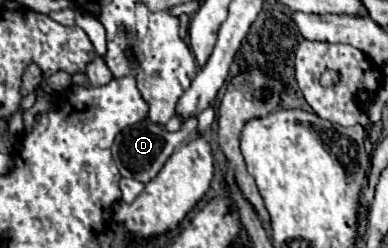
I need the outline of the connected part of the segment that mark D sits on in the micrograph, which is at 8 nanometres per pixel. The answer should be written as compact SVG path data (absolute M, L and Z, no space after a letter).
M196 117L194 119L188 119L186 125L176 131L176 133L170 133L164 129L164 125L158 125L158 123L152 123L150 119L142 119L140 123L124 129L116 139L114 139L114 145L112 145L112 157L116 161L116 167L120 171L120 175L132 175L136 177L136 181L140 183L148 183L152 181L158 171L162 169L162 163L168 161L168 157L182 145L182 141L196 131Z

